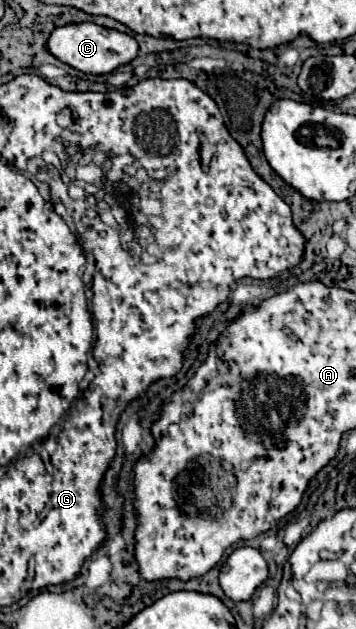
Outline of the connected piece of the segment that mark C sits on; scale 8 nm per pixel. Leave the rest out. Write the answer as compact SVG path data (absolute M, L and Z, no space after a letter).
M82 22L82 24L68 24L62 28L56 28L50 38L48 38L48 50L52 56L62 60L64 64L86 72L86 74L108 74L130 60L138 54L138 42L118 30L108 30L92 22Z

